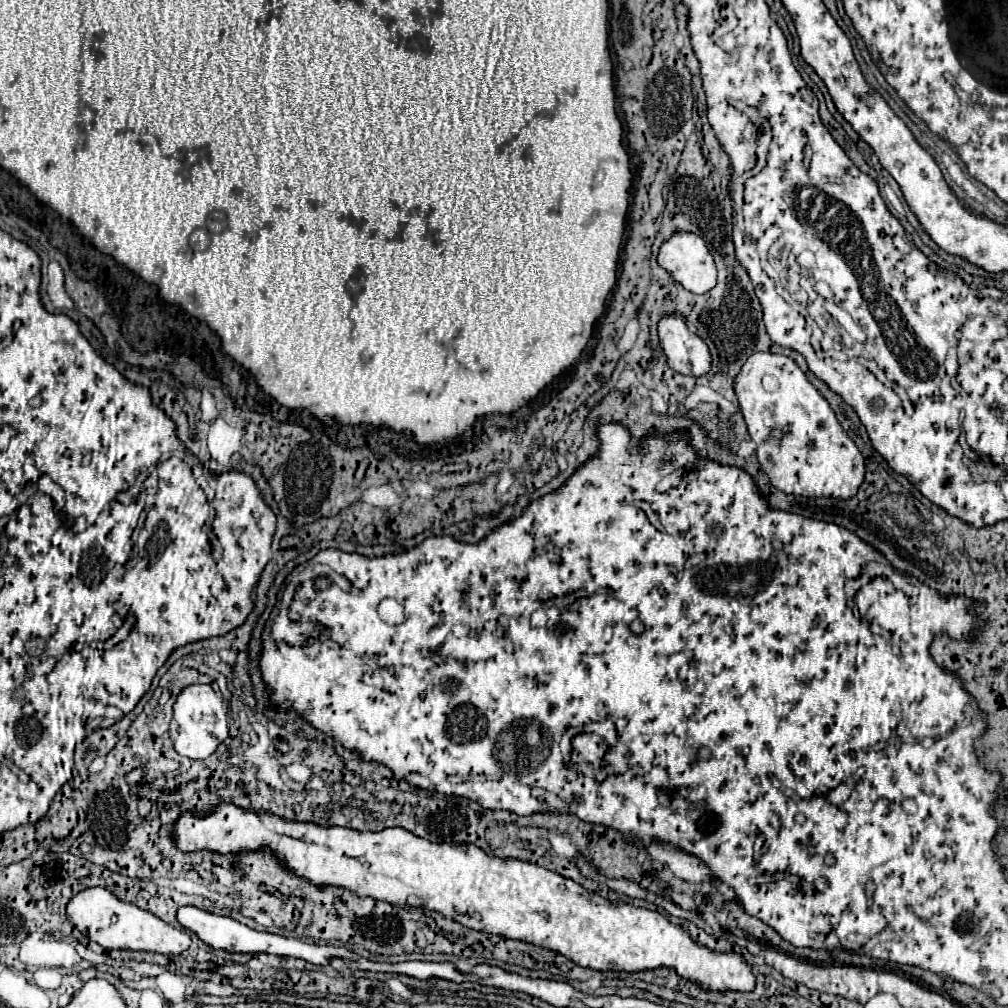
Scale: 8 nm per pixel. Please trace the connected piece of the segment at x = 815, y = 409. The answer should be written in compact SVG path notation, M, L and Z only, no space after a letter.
M754 353L734 379L734 391L742 407L748 433L756 443L756 455L762 471L770 477L770 483L784 491L804 497L838 497L850 499L864 481L864 459L854 441L842 431L834 411L818 389L798 369L794 359L774 353Z

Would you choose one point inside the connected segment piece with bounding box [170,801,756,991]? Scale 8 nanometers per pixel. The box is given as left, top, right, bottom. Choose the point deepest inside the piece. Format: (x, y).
(506, 897)

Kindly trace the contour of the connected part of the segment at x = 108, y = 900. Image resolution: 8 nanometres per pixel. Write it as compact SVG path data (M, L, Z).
M90 887L74 895L68 903L68 919L72 925L82 931L90 941L96 941L104 949L128 949L128 951L152 951L162 955L180 955L190 947L190 935L182 929L176 929L150 911L144 911L136 905L116 899L104 887Z

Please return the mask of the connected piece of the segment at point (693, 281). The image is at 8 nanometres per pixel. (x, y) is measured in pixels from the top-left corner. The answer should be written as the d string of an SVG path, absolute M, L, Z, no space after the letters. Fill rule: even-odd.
M672 233L658 251L658 265L686 291L706 293L716 285L716 265L702 237L696 233Z

